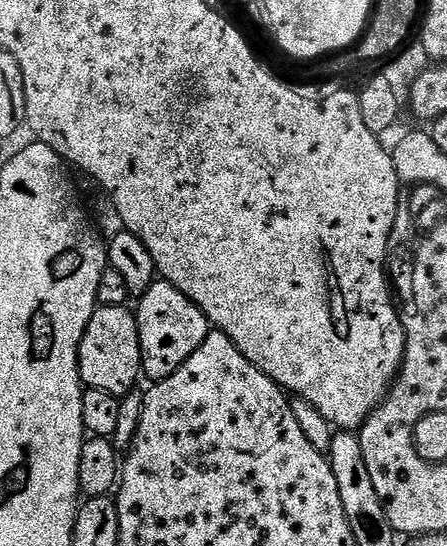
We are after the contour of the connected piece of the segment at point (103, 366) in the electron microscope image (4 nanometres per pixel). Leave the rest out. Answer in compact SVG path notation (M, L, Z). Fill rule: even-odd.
M98 306L94 311L87 329L83 333L83 341L79 345L79 373L85 387L107 389L107 393L115 393L124 397L138 386L137 378L142 378L141 346L139 345L139 329L137 328L136 314L128 306L103 307Z

